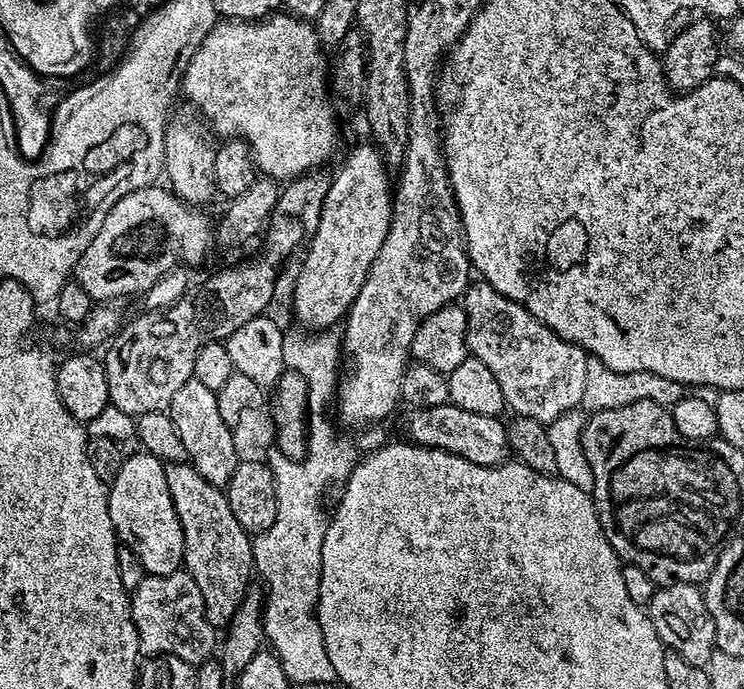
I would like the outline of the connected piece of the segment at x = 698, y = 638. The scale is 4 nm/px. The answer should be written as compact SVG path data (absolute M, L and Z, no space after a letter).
M666 584L657 587L646 609L650 622L669 652L682 654L690 666L707 668L710 658L718 650L714 618L706 610L704 593L694 584Z

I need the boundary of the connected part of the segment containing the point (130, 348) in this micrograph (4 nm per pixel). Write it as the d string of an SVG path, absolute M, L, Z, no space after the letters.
M324 170L305 172L304 175L287 181L279 189L277 204L268 216L267 225L262 232L264 249L257 256L250 257L245 264L240 264L237 268L224 268L221 272L206 277L201 284L196 284L189 292L182 293L165 312L148 312L145 316L136 316L129 324L127 321L121 327L107 345L108 353L103 353L102 356L106 370L108 402L113 409L117 408L122 415L129 418L150 414L150 410L167 410L174 394L178 394L178 389L192 379L194 358L198 358L198 350L202 350L202 346L224 342L234 330L255 316L263 316L269 311L268 303L276 292L276 271L279 270L280 263L299 244L307 245L318 230L329 183L329 173L324 173Z

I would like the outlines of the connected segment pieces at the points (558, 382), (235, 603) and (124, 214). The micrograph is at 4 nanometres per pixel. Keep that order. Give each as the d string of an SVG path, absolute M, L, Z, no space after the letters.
M473 279L462 297L462 307L466 314L466 342L468 351L478 362L485 364L494 373L505 405L518 416L534 418L544 425L552 424L571 408L580 408L582 389L586 383L588 353L566 338L554 334L550 326L538 322L534 314L526 311L521 304L498 294L494 286L484 280Z
M165 464L164 473L166 474L166 490L170 490L170 498L174 502L174 510L178 514L178 522L182 526L182 534L184 535L183 567L194 578L194 582L198 582L198 590L202 593L202 606L206 606L208 623L217 630L227 629L229 622L234 618L234 610L238 610L238 606L242 606L242 598L248 593L248 589L254 580L254 565L252 562L253 537L245 532L242 526L238 526L238 518L234 518L234 510L230 510L230 502L228 501L225 489L216 488L210 482L206 482L206 478L202 478L202 474L198 474L198 470L194 470L191 464Z
M149 186L146 188L135 188L130 194L126 194L121 200L112 207L110 214L106 214L106 222L102 222L102 227L98 229L98 234L94 234L94 242L90 242L90 246L86 246L86 250L82 254L82 258L76 263L74 269L74 280L82 286L82 290L86 290L86 294L90 294L93 302L120 302L123 296L136 296L139 292L148 292L176 263L181 260L184 264L200 264L208 256L208 251L214 247L214 220L207 216L205 209L200 206L193 206L184 203L176 197L175 192L167 187Z

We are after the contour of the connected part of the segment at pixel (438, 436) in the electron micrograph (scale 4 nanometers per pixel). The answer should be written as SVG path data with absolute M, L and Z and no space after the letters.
M450 403L413 408L407 414L407 439L413 444L421 444L423 448L437 448L452 456L461 456L466 458L466 462L474 462L478 466L503 464L509 459L508 430L500 416L473 414L471 410L462 410Z

